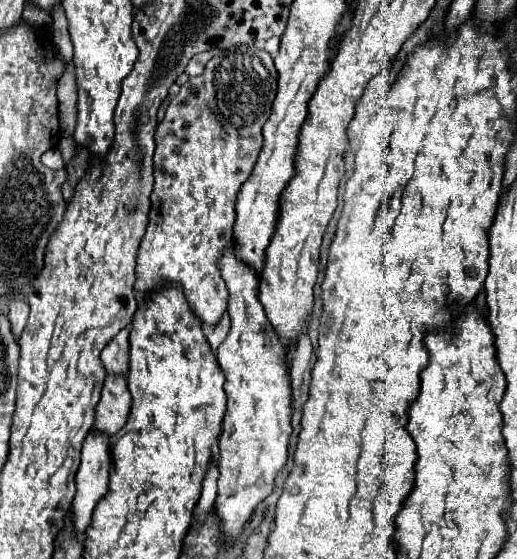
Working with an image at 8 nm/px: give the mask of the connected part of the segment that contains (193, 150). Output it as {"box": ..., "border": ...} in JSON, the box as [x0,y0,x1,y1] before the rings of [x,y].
{"box":[135,46,277,326],"border":[[[237,46],[235,50],[225,50],[217,56],[213,56],[207,66],[205,66],[205,72],[201,76],[195,76],[195,78],[189,78],[179,94],[175,98],[171,98],[171,104],[167,108],[167,114],[165,114],[165,120],[157,126],[157,132],[155,132],[155,156],[153,156],[153,162],[155,162],[155,186],[153,186],[153,194],[151,194],[151,212],[149,212],[149,224],[147,224],[147,230],[145,230],[145,236],[139,244],[139,252],[137,252],[137,282],[135,282],[135,292],[139,292],[141,296],[145,296],[147,292],[159,288],[163,284],[163,280],[179,280],[183,284],[183,290],[185,290],[185,296],[191,304],[191,310],[197,314],[197,318],[203,322],[203,324],[209,324],[209,326],[215,326],[223,312],[227,310],[227,286],[225,286],[225,280],[221,278],[221,272],[217,268],[217,260],[225,248],[225,244],[231,240],[231,234],[233,234],[233,224],[235,224],[235,200],[237,200],[237,192],[241,188],[241,184],[249,178],[253,166],[255,166],[255,160],[259,156],[259,150],[261,150],[261,144],[263,144],[263,136],[261,136],[261,128],[265,124],[265,120],[269,118],[271,114],[271,104],[277,96],[277,70],[273,66],[273,58],[269,52],[261,50],[261,48],[255,48],[255,46]]]}

